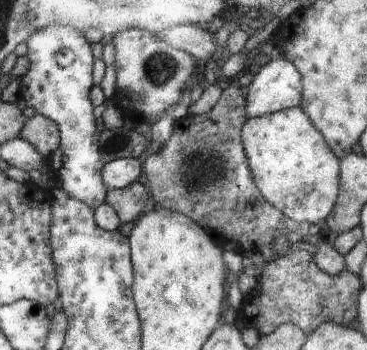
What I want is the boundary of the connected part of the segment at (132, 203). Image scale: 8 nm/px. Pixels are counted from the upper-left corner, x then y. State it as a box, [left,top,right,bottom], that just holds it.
[107,183,150,223]

